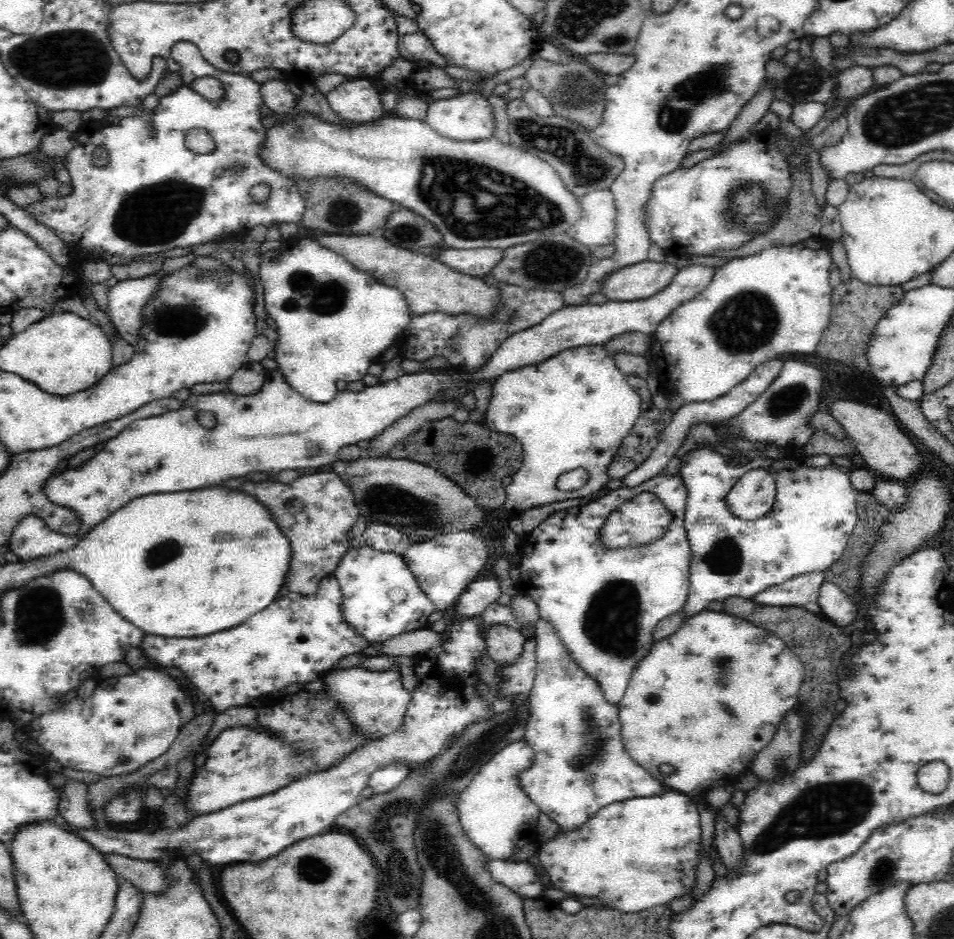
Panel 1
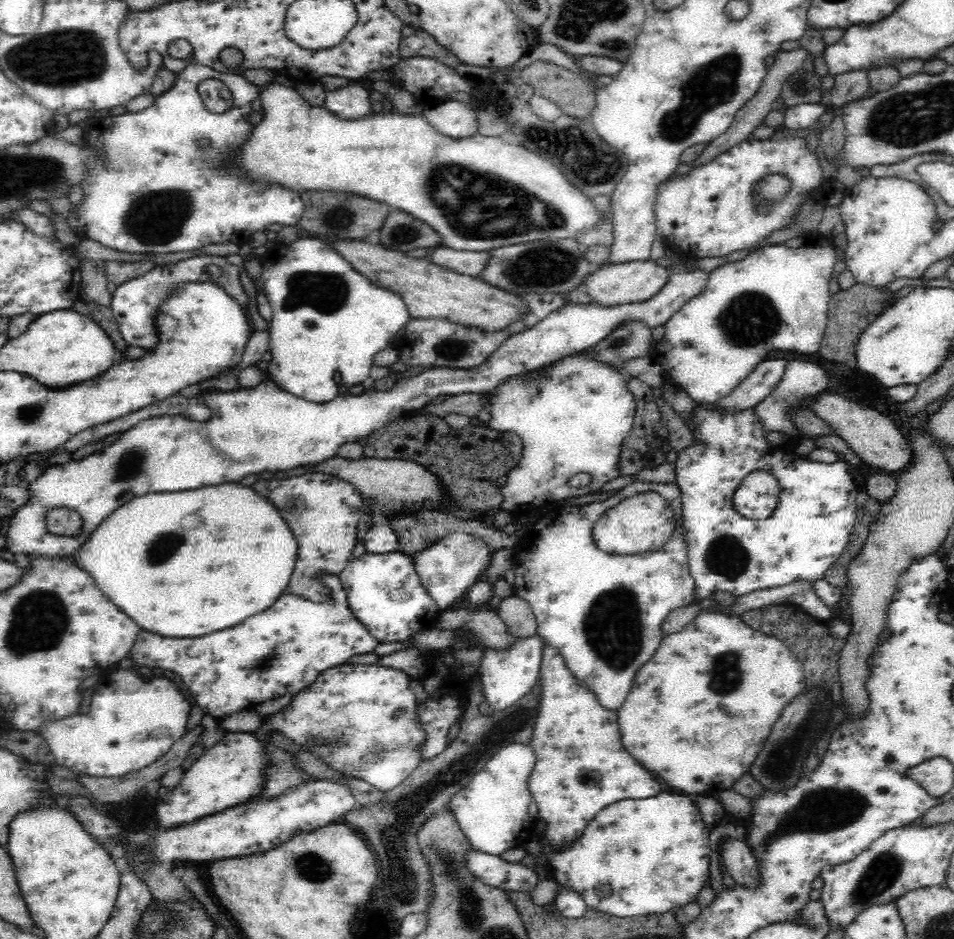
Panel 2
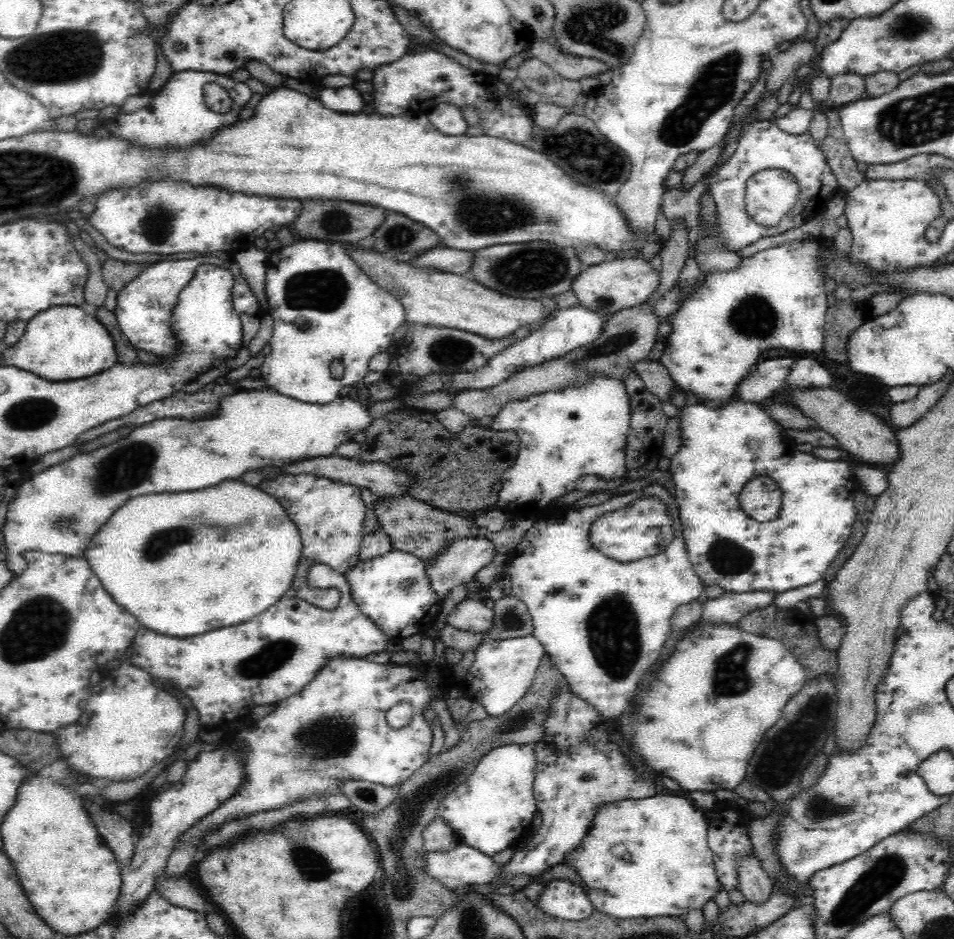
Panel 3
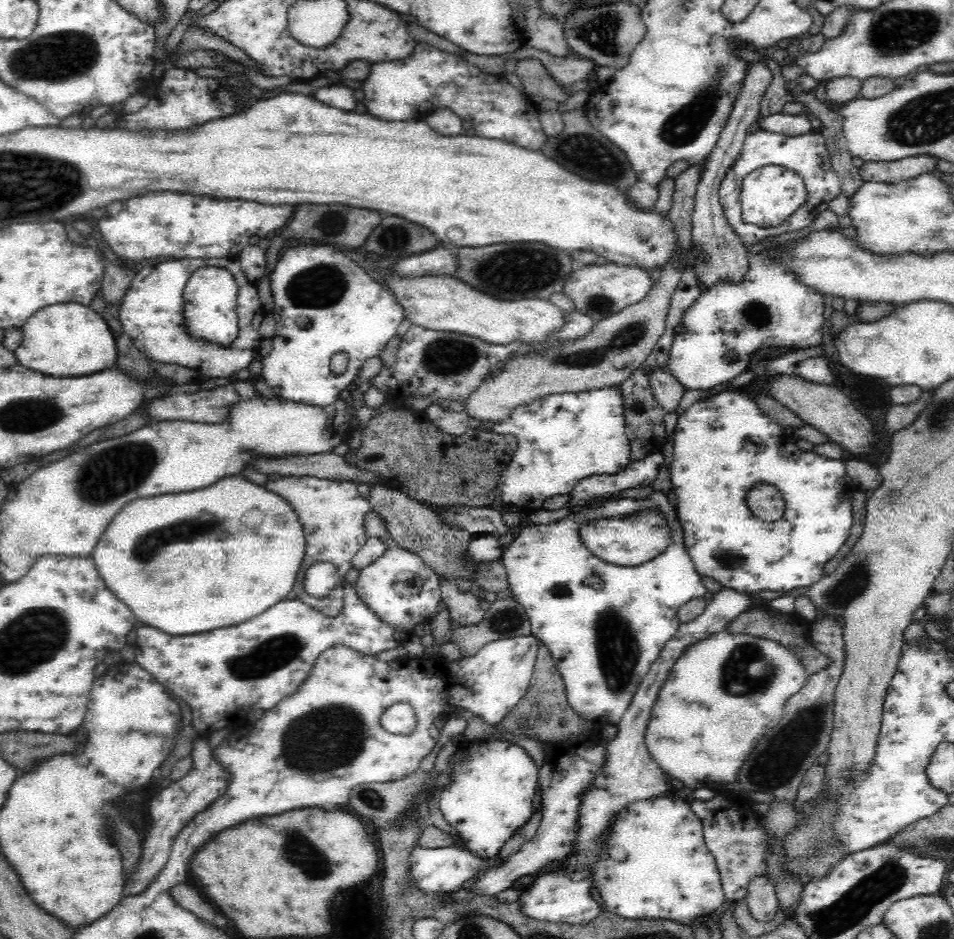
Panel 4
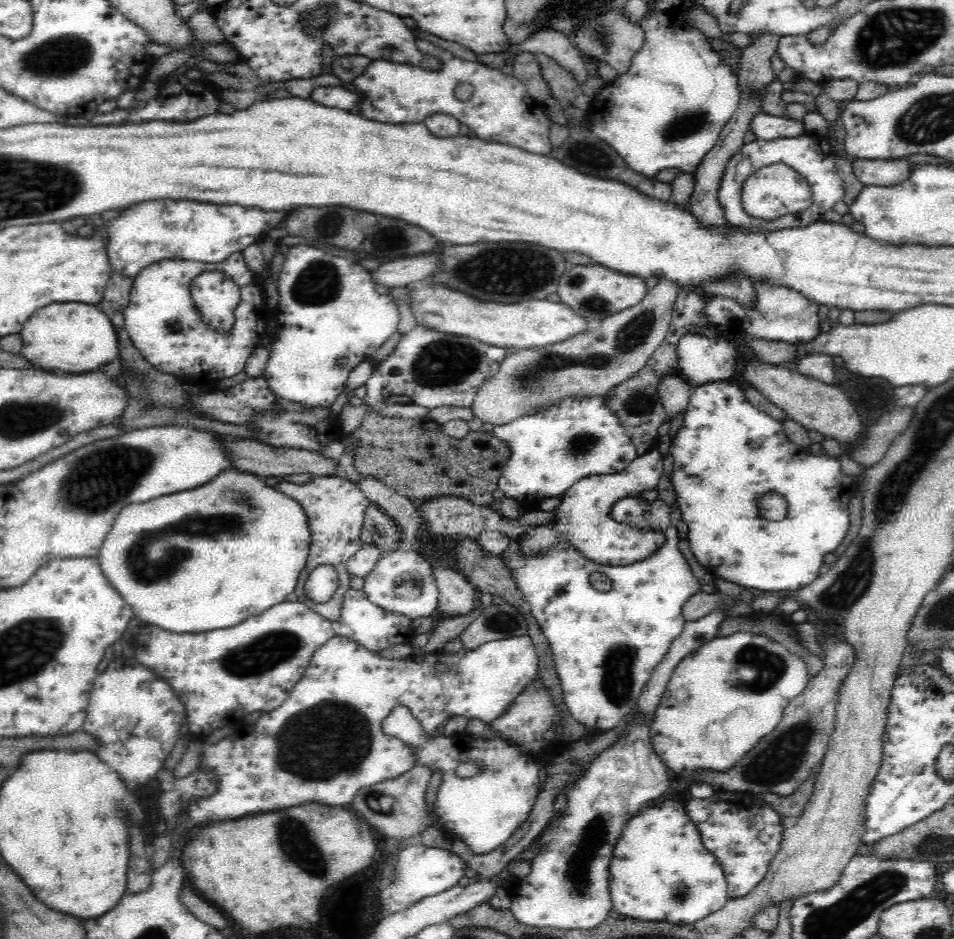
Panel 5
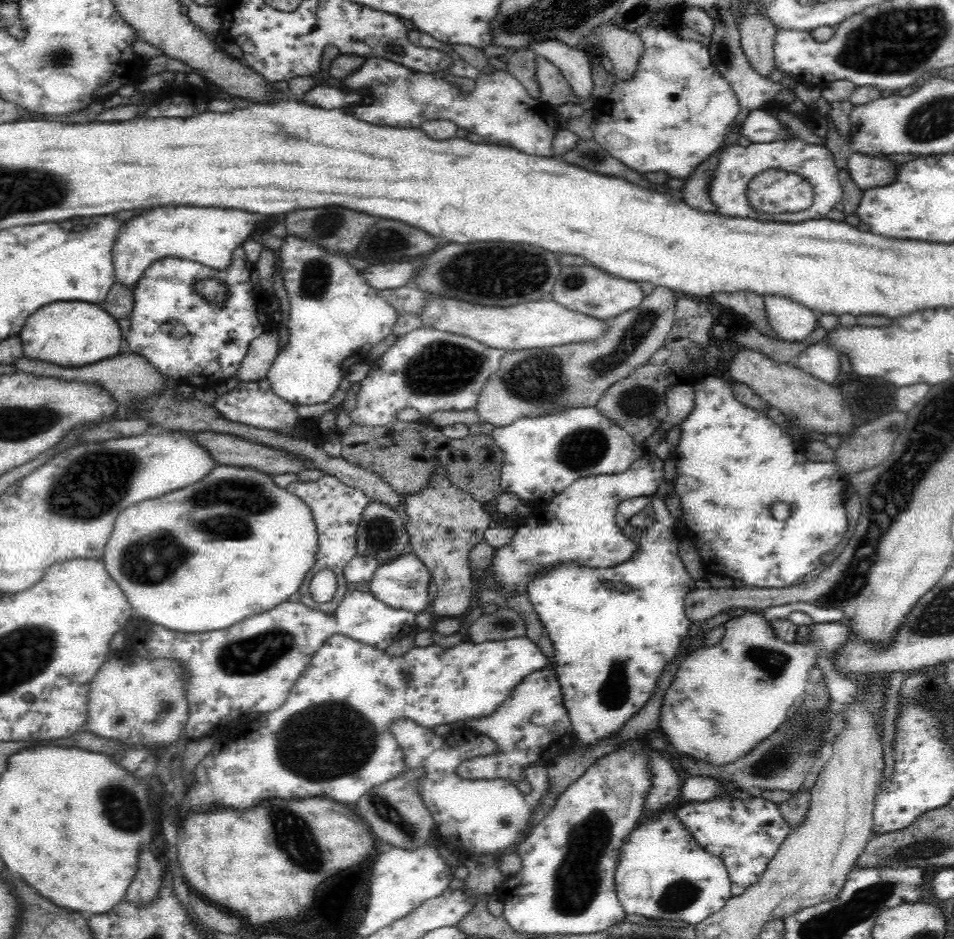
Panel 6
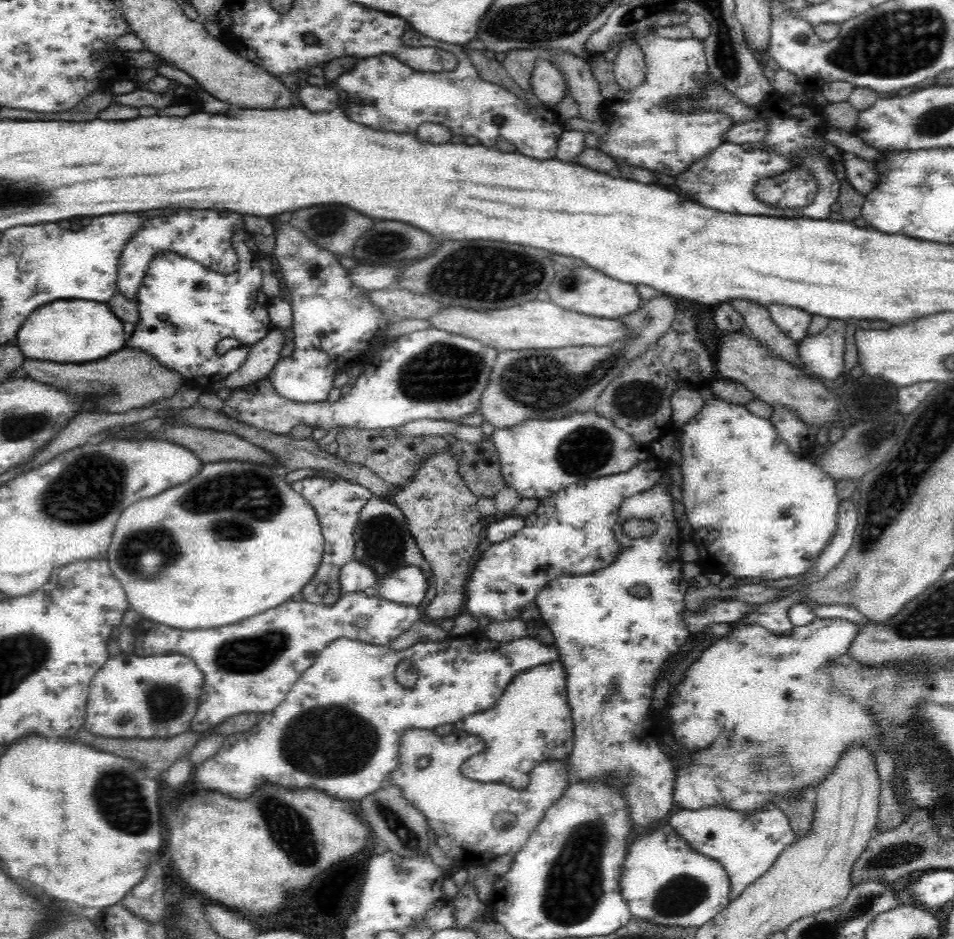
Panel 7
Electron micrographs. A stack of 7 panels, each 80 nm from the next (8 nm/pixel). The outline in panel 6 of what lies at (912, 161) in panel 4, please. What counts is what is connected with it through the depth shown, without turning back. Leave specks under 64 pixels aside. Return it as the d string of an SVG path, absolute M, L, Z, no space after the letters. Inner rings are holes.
M852 153L848 156L846 169L862 192L892 184L896 174L896 166L890 161L860 153Z

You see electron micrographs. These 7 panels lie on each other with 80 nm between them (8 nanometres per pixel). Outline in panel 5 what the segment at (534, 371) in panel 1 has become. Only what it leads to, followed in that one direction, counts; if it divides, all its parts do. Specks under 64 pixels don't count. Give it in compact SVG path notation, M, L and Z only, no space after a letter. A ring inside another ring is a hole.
M584 398L584 400L561 400L544 409L544 412L522 416L513 422L494 428L494 436L500 436L503 444L509 446L511 456L502 469L498 487L505 496L514 498L523 509L539 509L539 504L546 498L560 497L577 480L592 475L611 475L622 472L634 459L638 452L606 406L604 398Z

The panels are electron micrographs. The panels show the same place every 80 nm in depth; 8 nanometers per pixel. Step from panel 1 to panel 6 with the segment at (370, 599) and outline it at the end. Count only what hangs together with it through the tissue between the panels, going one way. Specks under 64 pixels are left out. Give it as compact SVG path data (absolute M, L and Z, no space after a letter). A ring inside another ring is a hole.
M408 552L392 560L385 561L375 570L372 580L369 581L369 592L376 599L392 608L402 608L416 614L422 612L427 604L427 583L430 572L426 570L422 561L415 556L415 552Z

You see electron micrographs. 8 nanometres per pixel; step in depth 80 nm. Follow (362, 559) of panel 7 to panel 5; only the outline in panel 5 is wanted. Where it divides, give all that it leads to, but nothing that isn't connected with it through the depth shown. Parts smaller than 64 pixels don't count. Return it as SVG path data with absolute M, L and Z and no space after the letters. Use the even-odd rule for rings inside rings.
M374 503L366 509L360 530L362 546L376 545L382 557L389 552L403 548L401 532L396 521Z

